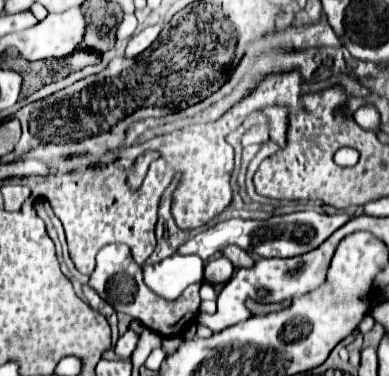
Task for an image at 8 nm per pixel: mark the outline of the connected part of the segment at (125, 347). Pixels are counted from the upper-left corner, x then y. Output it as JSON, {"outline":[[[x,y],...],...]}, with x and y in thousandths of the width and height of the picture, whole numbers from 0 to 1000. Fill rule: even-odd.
{"outline":[[[326,880],[326,886],[311,891],[311,896],[301,902],[301,912],[296,912],[296,939],[301,939],[301,949],[311,949],[311,955],[332,949],[332,944],[342,939],[347,918],[352,918],[352,891],[347,891],[342,880]]]}

